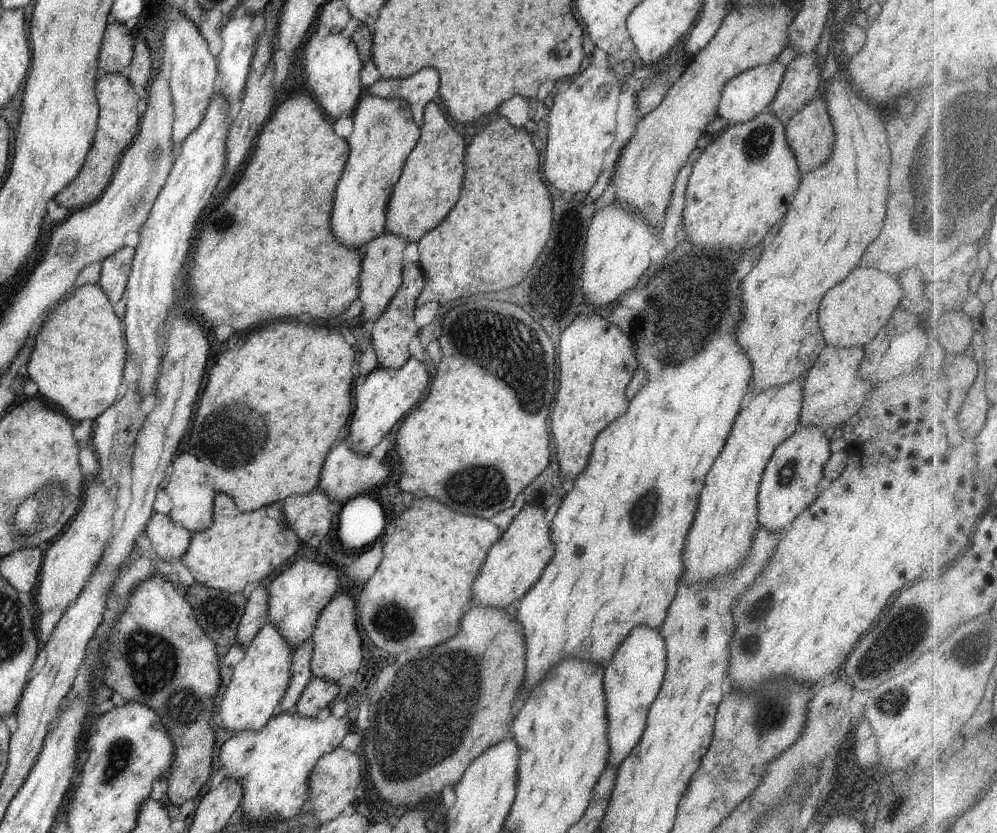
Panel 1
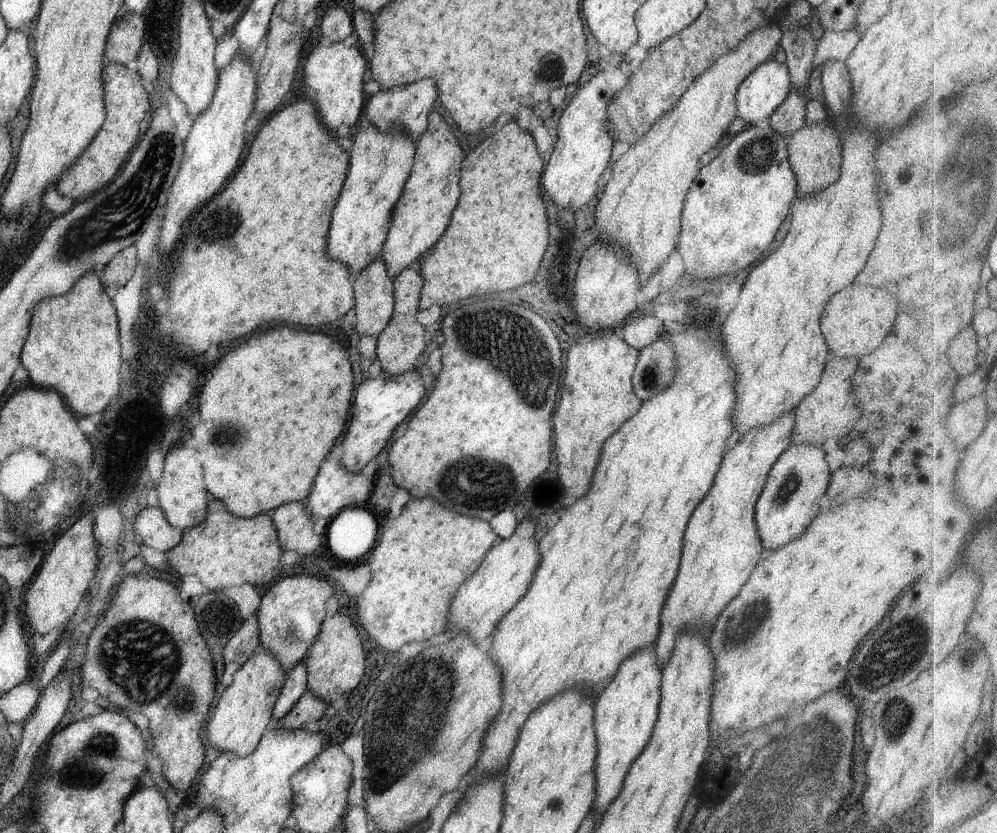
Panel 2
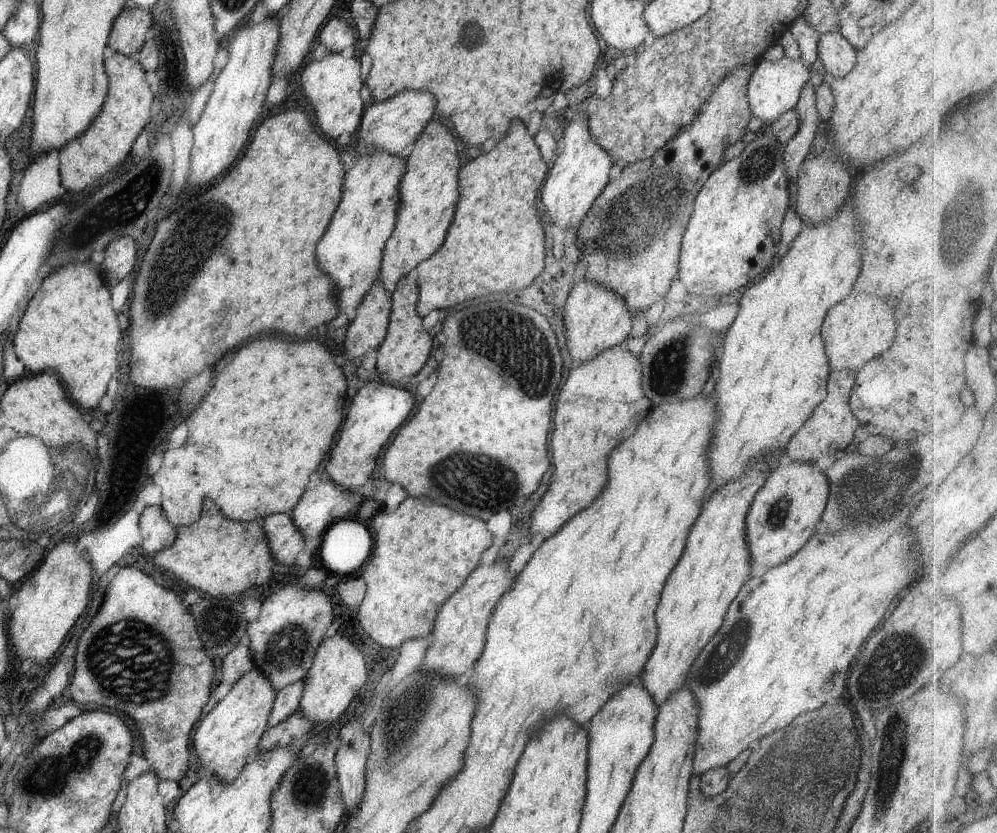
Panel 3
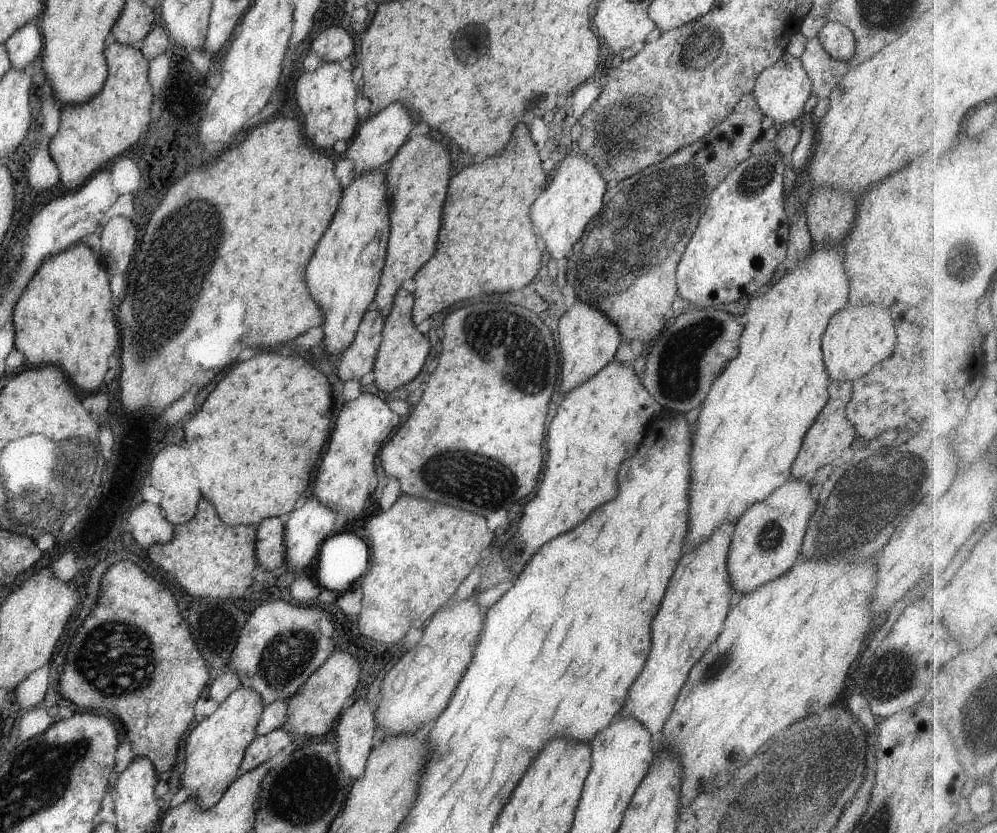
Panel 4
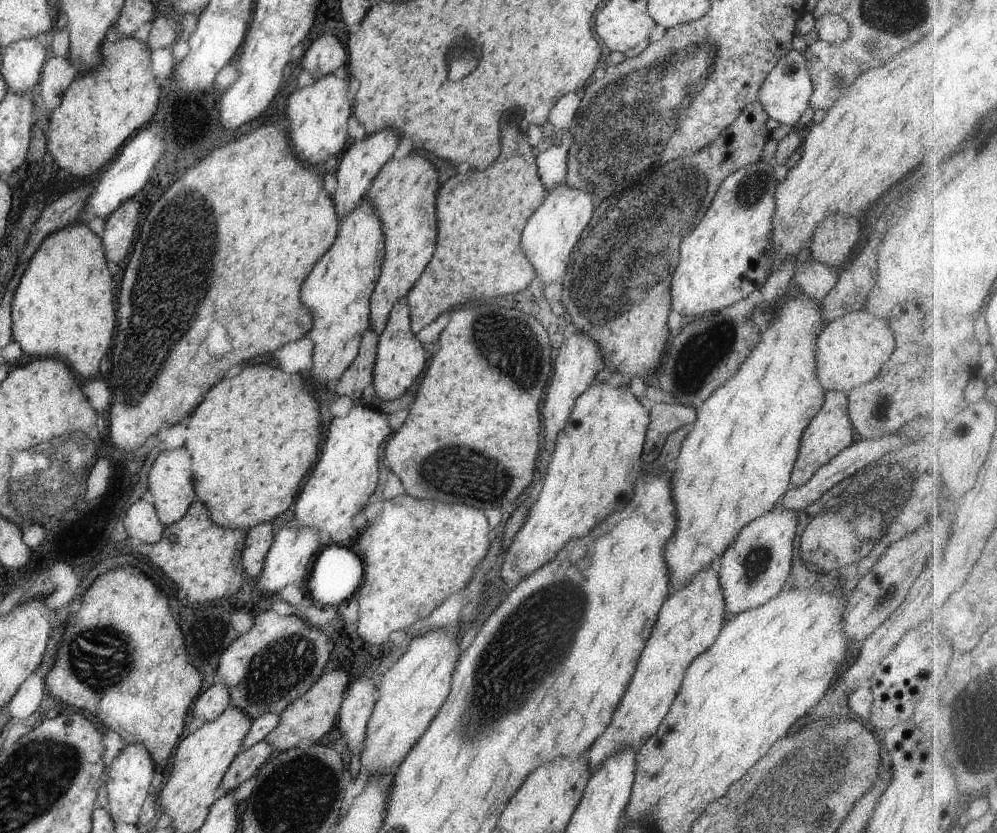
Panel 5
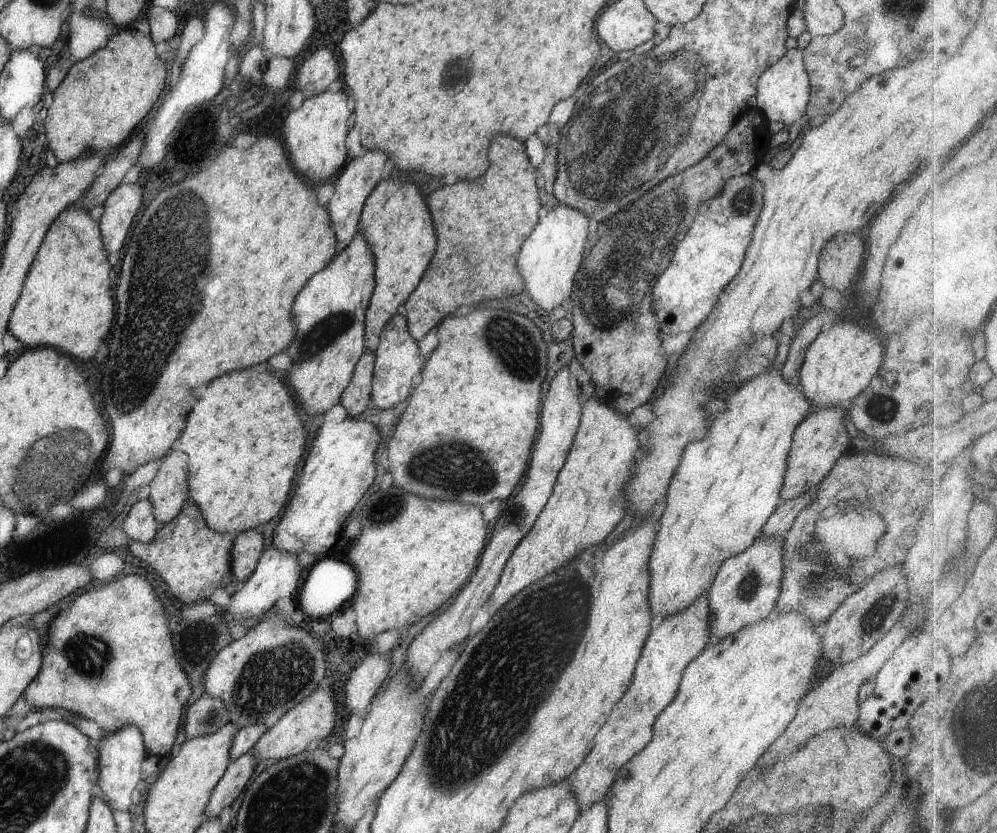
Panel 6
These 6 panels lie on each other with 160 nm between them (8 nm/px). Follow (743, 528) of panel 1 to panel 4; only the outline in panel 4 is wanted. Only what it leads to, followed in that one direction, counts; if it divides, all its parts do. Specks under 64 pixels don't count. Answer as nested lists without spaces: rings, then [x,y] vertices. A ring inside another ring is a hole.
[[[721,527],[694,550],[688,548],[688,552],[680,558],[660,610],[652,620],[650,656],[644,664],[644,670],[628,689],[626,706],[620,712],[622,717],[639,720],[652,736],[657,737],[666,724],[690,669],[722,633],[724,622],[737,597],[726,568],[731,532],[732,527]]]

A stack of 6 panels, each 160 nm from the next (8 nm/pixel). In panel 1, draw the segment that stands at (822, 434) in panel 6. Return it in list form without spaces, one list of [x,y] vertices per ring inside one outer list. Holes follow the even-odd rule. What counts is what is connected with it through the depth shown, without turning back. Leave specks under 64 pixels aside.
[[[827,345],[808,370],[802,383],[803,402],[799,423],[801,426],[819,427],[828,434],[836,434],[836,428],[858,414],[870,395],[870,382],[858,376],[858,368],[864,360],[860,346],[837,348]]]

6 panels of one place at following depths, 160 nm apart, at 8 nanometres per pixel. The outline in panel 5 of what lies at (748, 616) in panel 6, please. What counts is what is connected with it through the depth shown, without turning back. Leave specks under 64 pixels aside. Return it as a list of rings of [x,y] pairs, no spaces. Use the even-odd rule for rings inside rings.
[[[776,506],[744,526],[737,539],[724,551],[716,567],[727,619],[766,604],[787,586],[793,565],[797,516]]]

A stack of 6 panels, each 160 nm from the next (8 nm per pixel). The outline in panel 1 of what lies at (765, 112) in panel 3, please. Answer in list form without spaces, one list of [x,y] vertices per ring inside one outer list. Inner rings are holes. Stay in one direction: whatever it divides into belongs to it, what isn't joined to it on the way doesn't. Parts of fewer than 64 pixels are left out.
[[[775,61],[772,64],[759,65],[730,78],[722,88],[718,102],[718,117],[731,125],[743,124],[752,120],[756,114],[765,110],[774,100],[786,72],[786,66]]]

